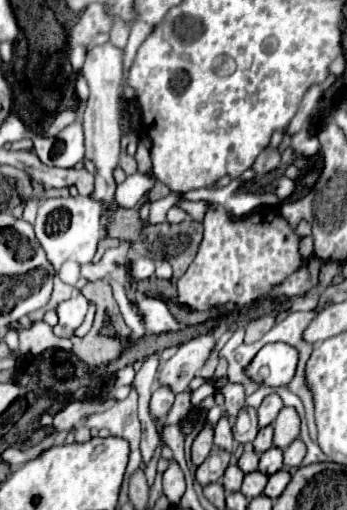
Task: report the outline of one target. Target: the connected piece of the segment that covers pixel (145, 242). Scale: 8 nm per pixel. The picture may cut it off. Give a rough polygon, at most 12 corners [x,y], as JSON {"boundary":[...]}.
{"boundary":[[134,208],[102,214],[110,238],[150,260],[168,260],[180,278],[196,256],[202,228],[150,224]]}

